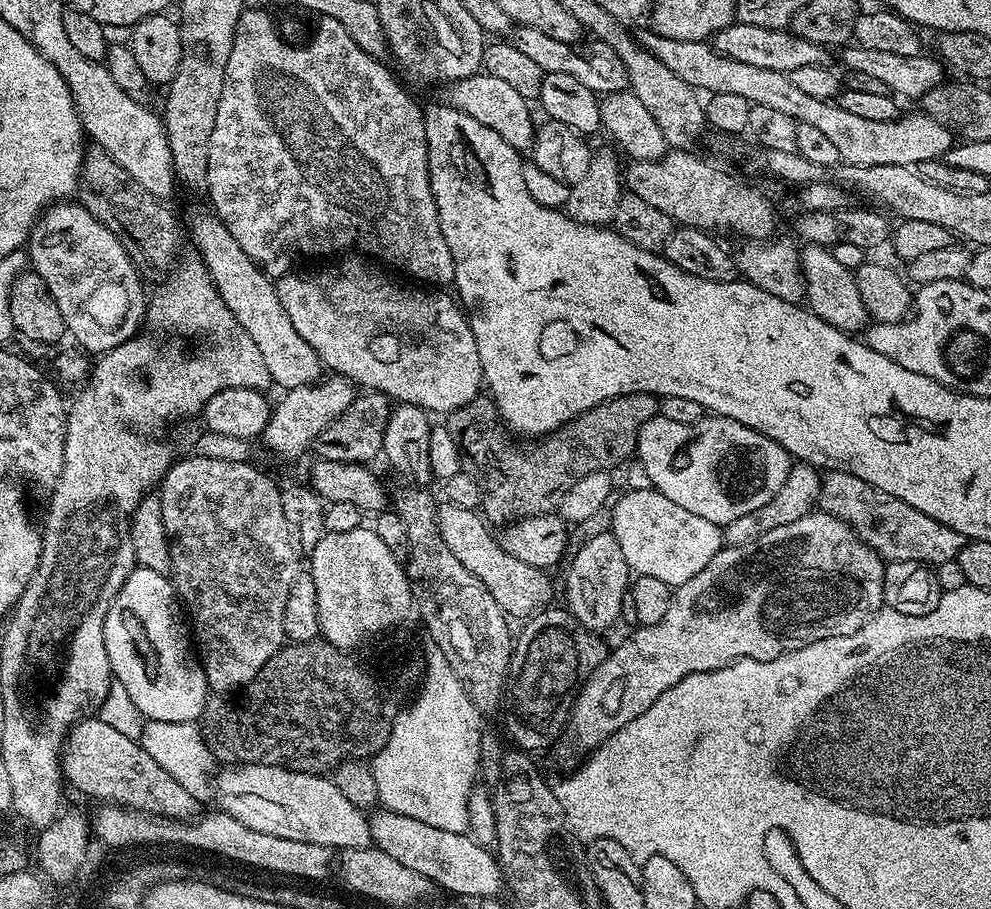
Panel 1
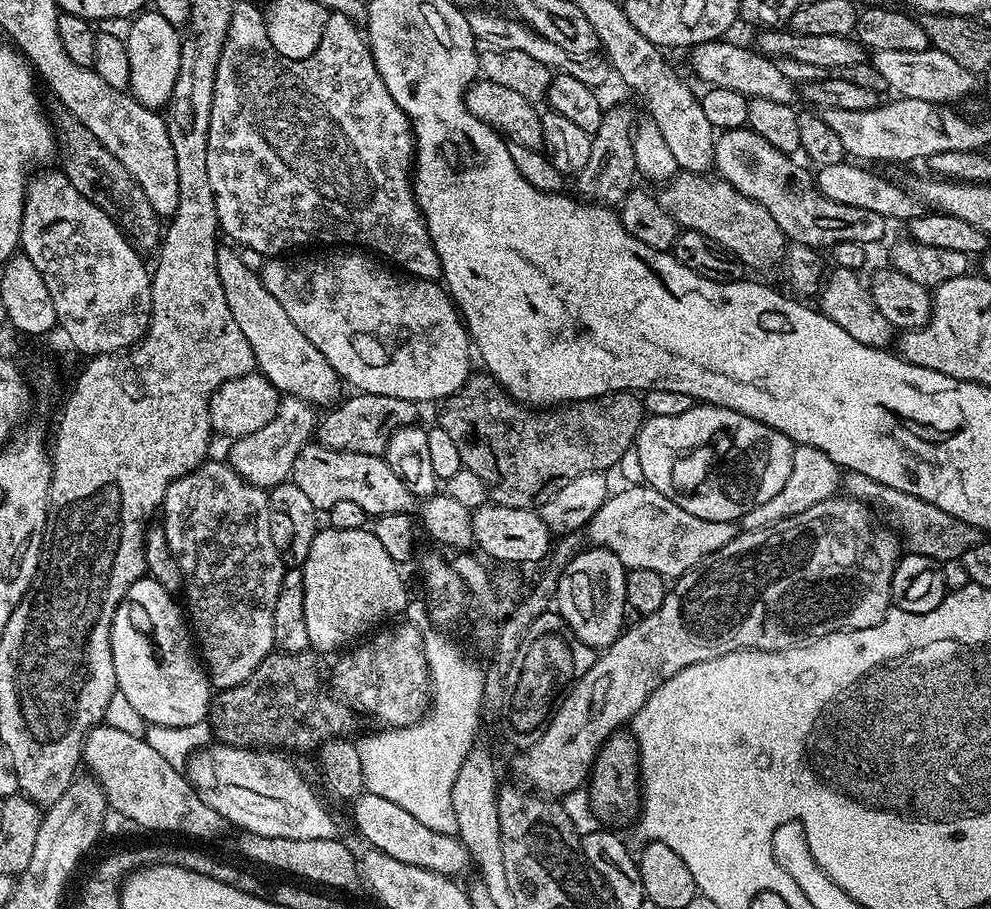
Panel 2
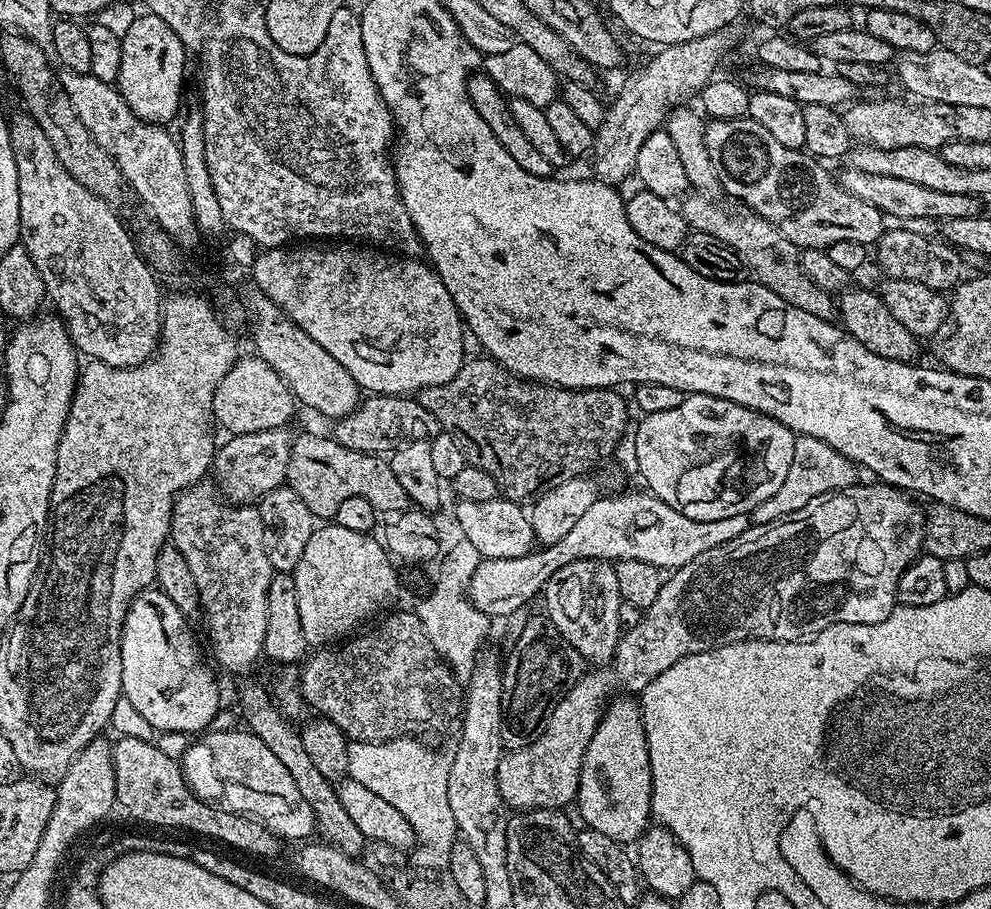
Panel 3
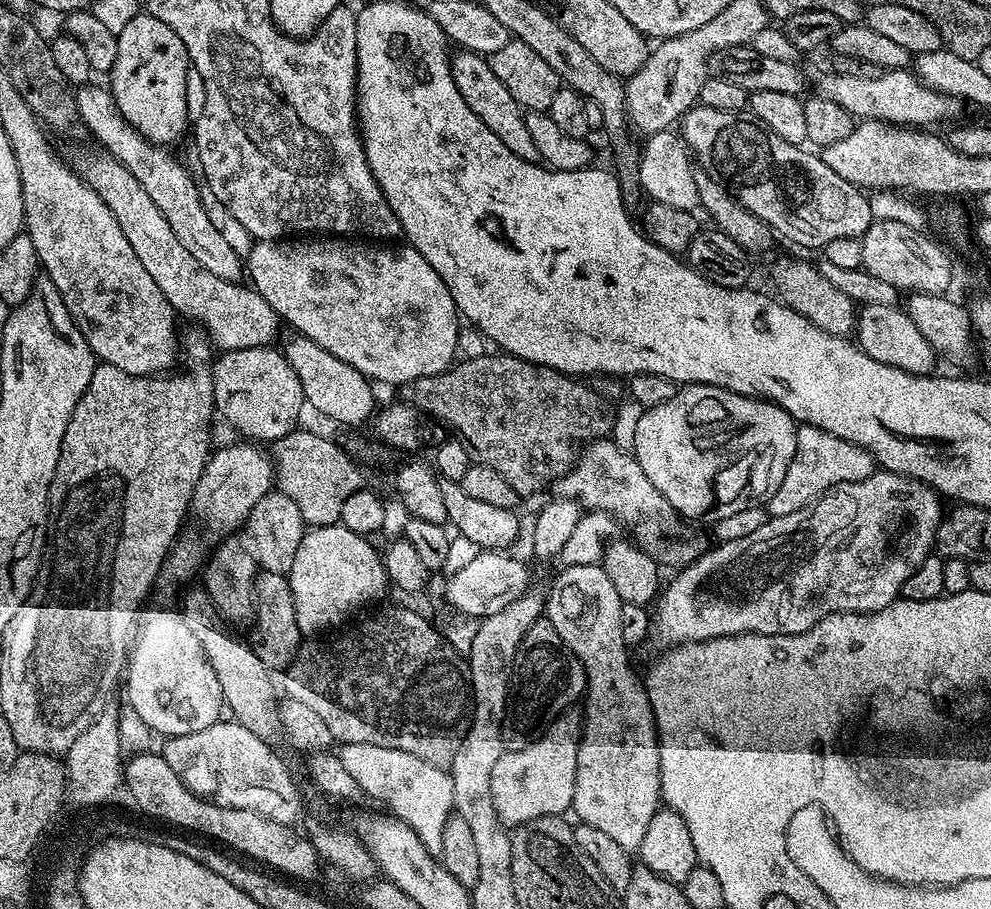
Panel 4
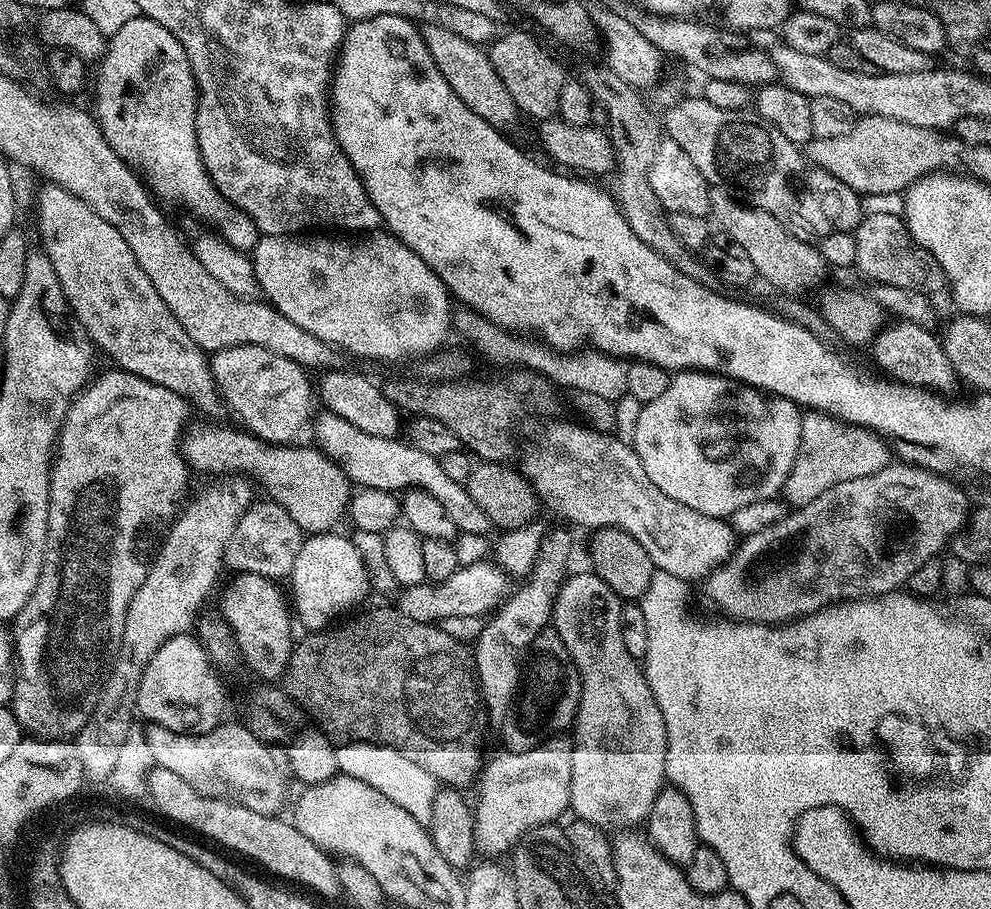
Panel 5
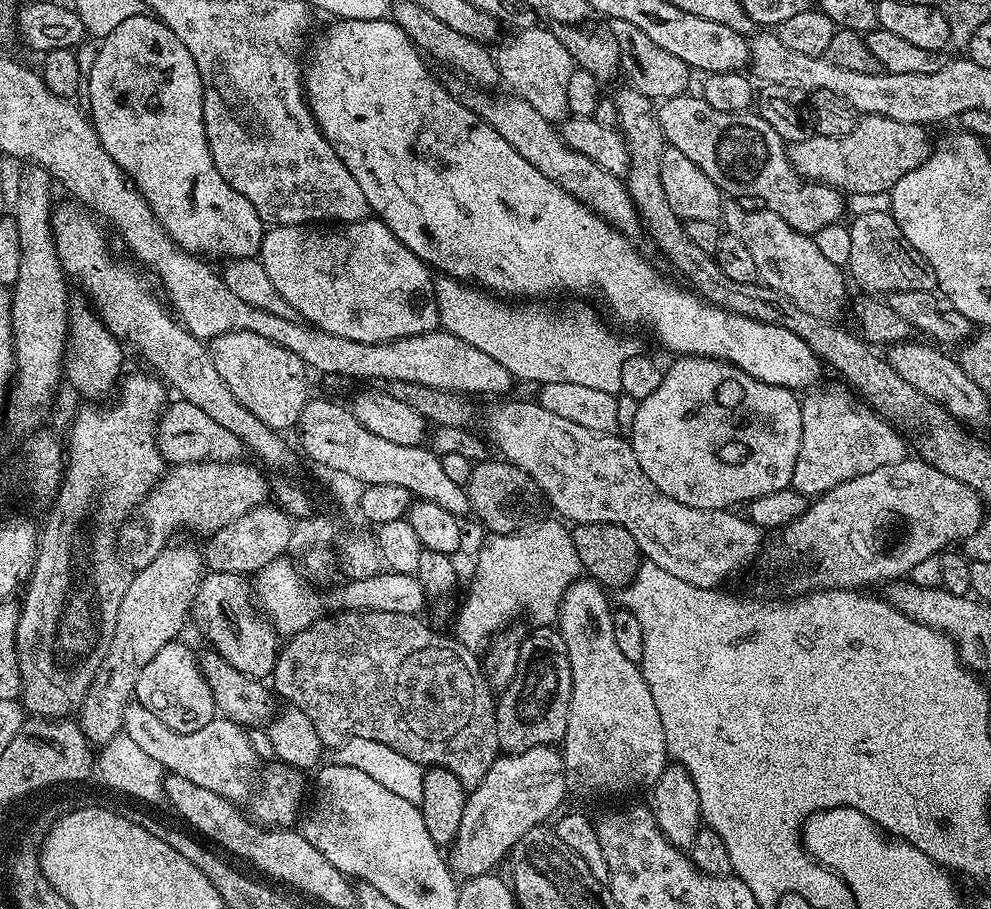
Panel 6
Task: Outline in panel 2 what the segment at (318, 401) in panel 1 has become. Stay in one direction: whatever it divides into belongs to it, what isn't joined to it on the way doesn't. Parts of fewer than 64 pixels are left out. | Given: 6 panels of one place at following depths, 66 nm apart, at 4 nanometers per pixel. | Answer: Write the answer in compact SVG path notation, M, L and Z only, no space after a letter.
M284 396L280 401L280 408L262 426L262 430L254 430L254 434L237 436L228 448L226 462L246 482L265 490L285 483L292 475L294 458L313 439L318 423L318 412L313 405L298 399L296 396Z

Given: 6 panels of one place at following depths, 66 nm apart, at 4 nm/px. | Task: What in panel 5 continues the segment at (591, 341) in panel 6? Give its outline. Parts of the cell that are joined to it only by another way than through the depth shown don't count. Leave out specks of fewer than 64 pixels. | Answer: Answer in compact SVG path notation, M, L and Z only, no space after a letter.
M460 310L455 313L454 328L457 333L460 331L486 359L493 360L496 366L528 368L551 380L553 385L560 387L561 384L562 387L572 388L571 390L576 392L598 394L599 397L613 402L619 401L619 396L622 396L621 361L617 357L607 356L605 352L595 350L581 350L575 354L556 352L543 342L533 342L531 339L521 338L517 333L508 332L505 328L490 322L485 316L479 316L471 310Z

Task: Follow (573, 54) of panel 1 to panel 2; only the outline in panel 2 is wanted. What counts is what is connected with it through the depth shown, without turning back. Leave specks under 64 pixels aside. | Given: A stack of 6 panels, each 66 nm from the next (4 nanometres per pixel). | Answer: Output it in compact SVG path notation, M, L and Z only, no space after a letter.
M472 10L467 13L470 22L470 30L474 34L477 45L485 49L493 48L494 50L522 50L522 54L530 54L530 58L535 58L537 62L542 62L542 66L551 68L557 73L573 75L586 86L600 90L604 83L610 77L610 65L603 55L589 54L583 58L570 56L558 42L550 42L550 38L542 38L542 34L532 31L523 20L508 16L495 16L492 12L478 12Z

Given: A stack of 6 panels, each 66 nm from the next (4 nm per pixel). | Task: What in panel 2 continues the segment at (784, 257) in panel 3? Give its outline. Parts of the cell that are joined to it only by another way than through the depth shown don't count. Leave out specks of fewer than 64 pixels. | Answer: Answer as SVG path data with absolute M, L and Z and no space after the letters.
M680 170L661 188L664 189L658 192L658 199L662 210L666 210L666 214L670 214L670 218L674 218L674 222L681 229L689 228L698 234L706 234L706 238L714 238L714 242L718 242L728 252L731 252L744 265L745 269L757 268L758 271L764 272L767 268L774 267L775 264L777 267L783 261L786 237L784 231L778 226L778 222L774 222L774 218L770 218L770 210L766 210L766 206L746 198L746 194L734 190L734 186L730 186L730 182L721 180L719 175Z

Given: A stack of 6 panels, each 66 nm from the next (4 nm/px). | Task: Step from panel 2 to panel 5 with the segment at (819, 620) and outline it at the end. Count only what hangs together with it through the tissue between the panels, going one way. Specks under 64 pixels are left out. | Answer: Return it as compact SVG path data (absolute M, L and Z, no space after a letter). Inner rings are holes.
M903 462L889 463L887 468L878 470L878 474L870 474L866 478L854 478L850 482L838 482L826 494L818 494L814 502L806 506L789 511L782 518L782 522L774 522L766 530L758 530L758 534L745 536L732 551L732 556L724 564L720 564L709 576L702 581L704 596L710 603L716 604L721 617L733 620L749 620L755 624L790 624L794 620L801 620L803 616L814 614L818 610L828 608L832 604L839 604L841 600L867 600L877 596L885 596L887 592L895 592L903 589L908 583L910 574L922 566L922 562L930 562L937 559L949 547L952 537L964 529L968 523L970 507L968 508L968 496L959 488L955 479L947 476L939 476L925 468L915 468L913 464ZM549 738L542 744L526 750L525 752L501 751L501 756L496 756L492 761L483 765L478 776L480 784L480 798L474 802L474 832L472 843L477 853L485 852L488 858L500 858L516 847L516 843L532 828L543 824L559 821L563 812L569 811L570 802L570 758L572 745L564 738Z

